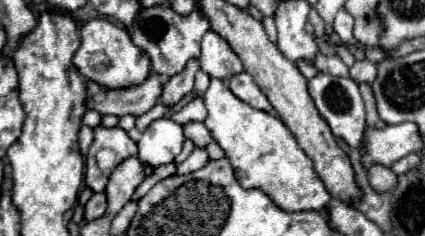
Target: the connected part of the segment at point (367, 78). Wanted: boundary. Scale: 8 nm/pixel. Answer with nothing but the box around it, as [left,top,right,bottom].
[350,60,378,86]

